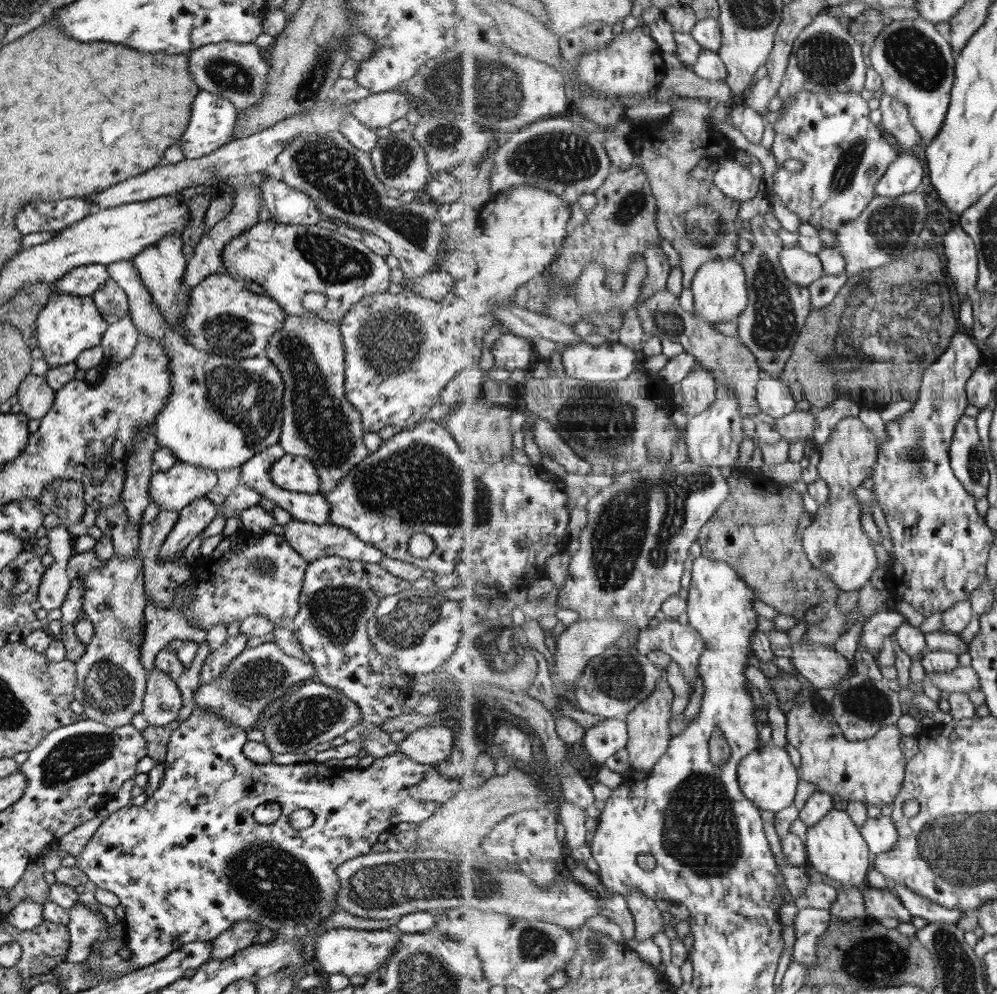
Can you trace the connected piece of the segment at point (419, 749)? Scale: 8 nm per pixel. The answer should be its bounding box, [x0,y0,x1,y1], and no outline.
[398,726,452,767]

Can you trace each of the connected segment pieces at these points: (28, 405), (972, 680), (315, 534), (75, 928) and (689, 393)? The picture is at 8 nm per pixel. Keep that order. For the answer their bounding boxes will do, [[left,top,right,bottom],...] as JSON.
[[16,373,55,424],[925,666,981,693],[283,519,384,563],[67,903,105,965],[682,363,717,420]]

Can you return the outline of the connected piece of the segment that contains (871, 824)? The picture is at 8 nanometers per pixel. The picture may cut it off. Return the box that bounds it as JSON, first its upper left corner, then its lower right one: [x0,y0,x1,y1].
[861,816,899,856]

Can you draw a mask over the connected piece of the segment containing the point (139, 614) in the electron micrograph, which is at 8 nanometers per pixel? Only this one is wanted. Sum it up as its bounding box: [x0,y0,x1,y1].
[73,551,146,728]

